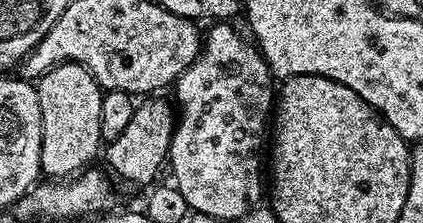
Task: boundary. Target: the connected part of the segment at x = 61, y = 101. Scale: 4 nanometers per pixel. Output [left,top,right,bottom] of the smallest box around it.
[38,61,104,179]

